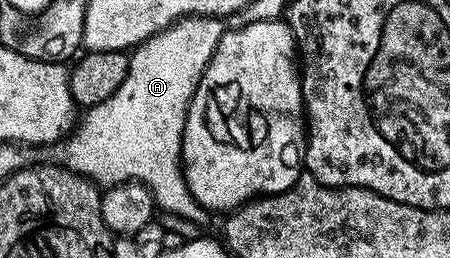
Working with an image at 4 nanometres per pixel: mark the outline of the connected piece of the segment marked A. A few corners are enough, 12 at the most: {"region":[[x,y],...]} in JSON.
{"region":[[224,19],[138,44],[123,86],[76,121],[64,167],[144,184],[158,209],[211,219],[181,159]]}

